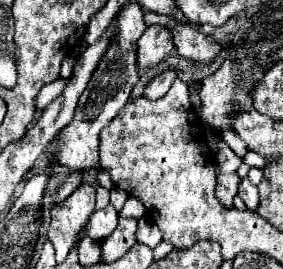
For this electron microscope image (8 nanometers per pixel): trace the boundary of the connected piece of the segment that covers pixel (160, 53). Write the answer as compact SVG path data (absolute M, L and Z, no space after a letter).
M149 26L137 42L139 68L157 66L173 50L171 32L163 26Z

